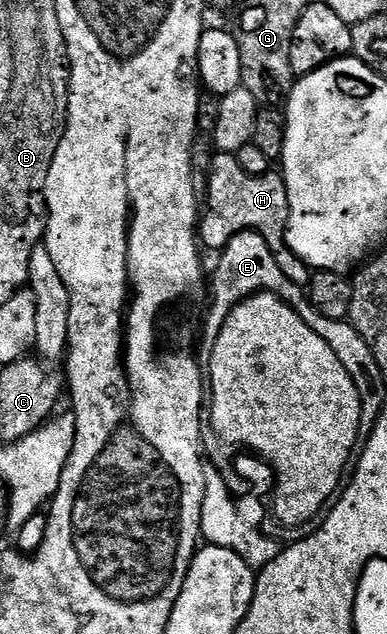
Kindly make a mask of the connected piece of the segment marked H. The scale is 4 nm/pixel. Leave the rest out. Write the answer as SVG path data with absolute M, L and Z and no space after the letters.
M222 152L213 155L211 171L207 175L206 203L208 209L203 209L202 219L198 224L198 239L205 249L216 248L222 250L239 232L257 232L266 238L270 250L276 255L278 266L281 267L280 274L288 279L289 284L307 285L310 279L310 269L302 258L298 258L288 248L286 233L288 230L288 191L283 175L279 171L270 170L264 176L251 176L238 166L235 155L231 152Z

